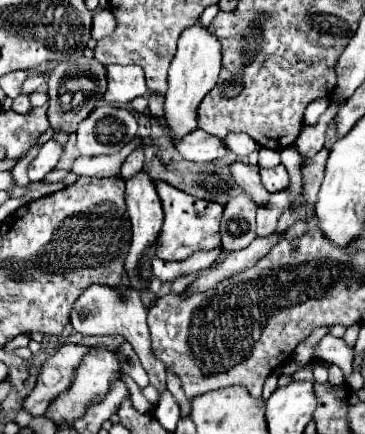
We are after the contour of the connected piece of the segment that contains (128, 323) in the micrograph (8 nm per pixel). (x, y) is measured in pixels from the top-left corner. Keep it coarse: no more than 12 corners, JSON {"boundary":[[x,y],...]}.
{"boundary":[[92,284],[70,324],[90,336],[122,334],[150,384],[166,392],[138,292]]}

